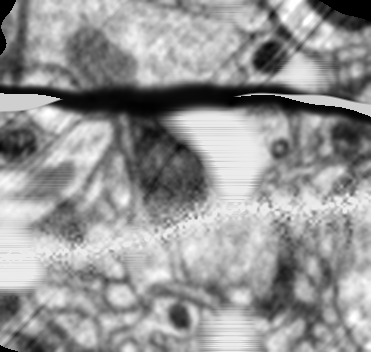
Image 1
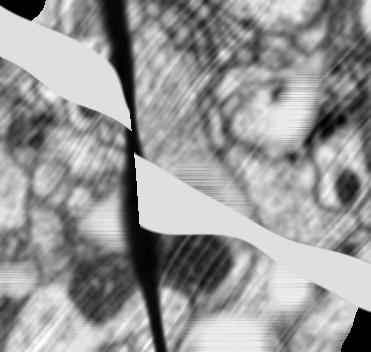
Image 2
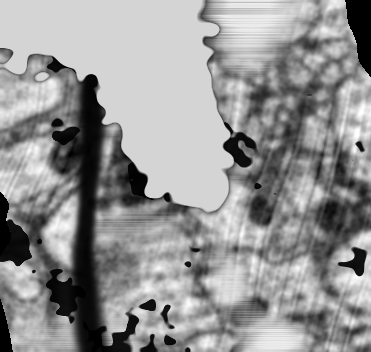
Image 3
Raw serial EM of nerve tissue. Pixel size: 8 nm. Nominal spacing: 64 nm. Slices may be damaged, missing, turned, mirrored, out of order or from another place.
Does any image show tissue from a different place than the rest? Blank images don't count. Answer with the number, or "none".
none

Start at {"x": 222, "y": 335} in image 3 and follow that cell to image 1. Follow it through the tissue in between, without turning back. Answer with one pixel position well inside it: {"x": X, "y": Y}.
{"x": 255, "y": 19}

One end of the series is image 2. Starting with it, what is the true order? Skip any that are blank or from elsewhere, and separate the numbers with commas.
2, 1, 3

